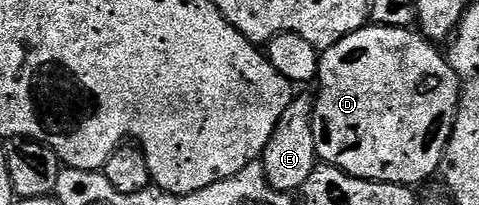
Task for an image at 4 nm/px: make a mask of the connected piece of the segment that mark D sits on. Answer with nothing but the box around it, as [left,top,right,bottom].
[312,25,460,188]

